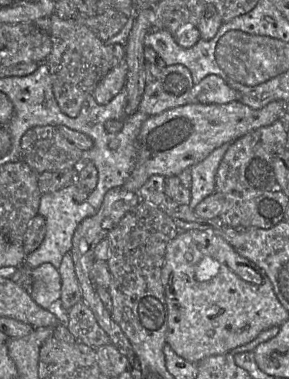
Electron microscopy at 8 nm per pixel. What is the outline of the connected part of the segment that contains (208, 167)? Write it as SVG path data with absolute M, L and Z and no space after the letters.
M231 143L213 150L204 160L191 166L192 185L189 207L193 210L204 198L215 192L216 173Z

